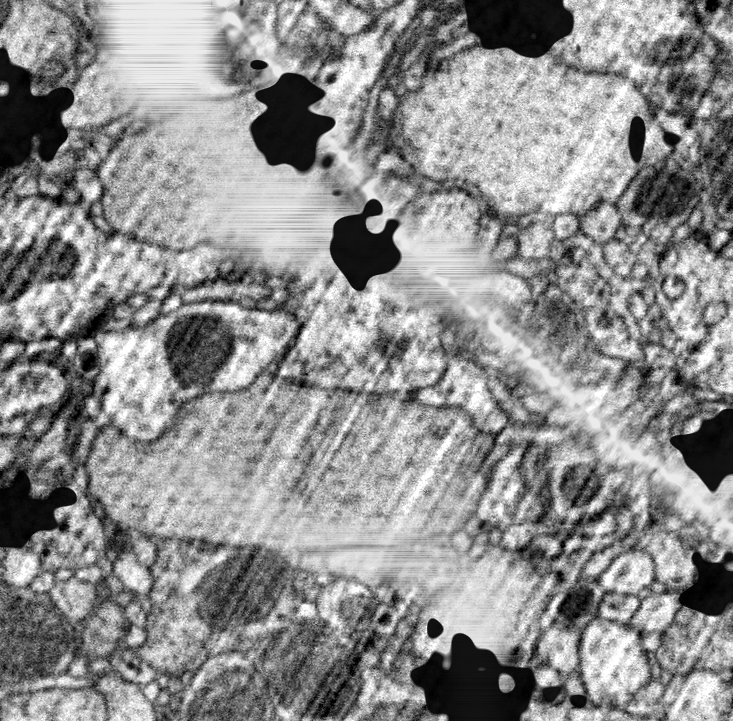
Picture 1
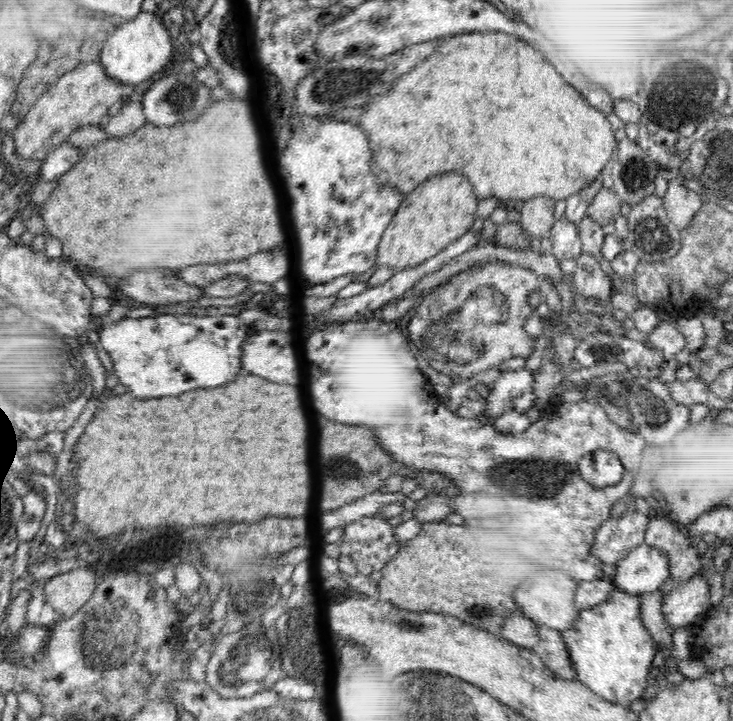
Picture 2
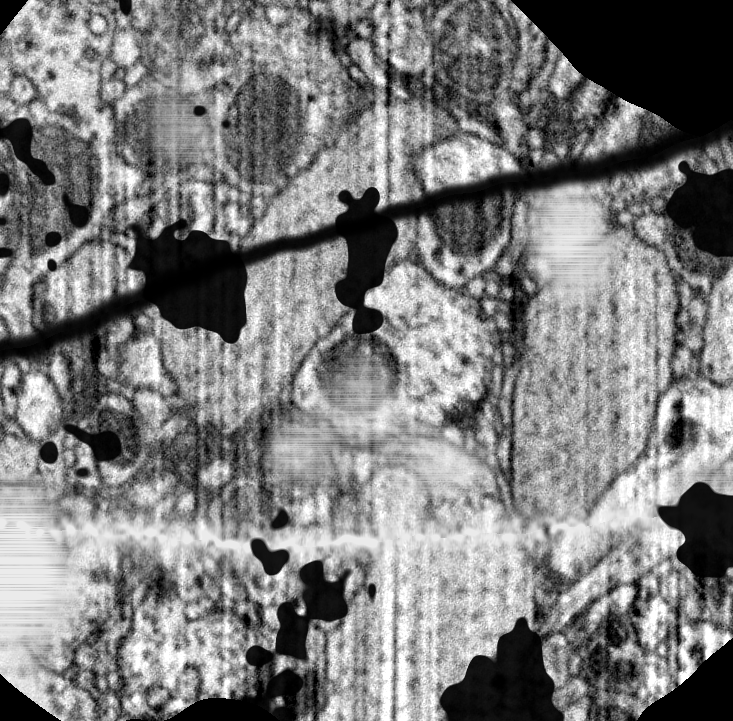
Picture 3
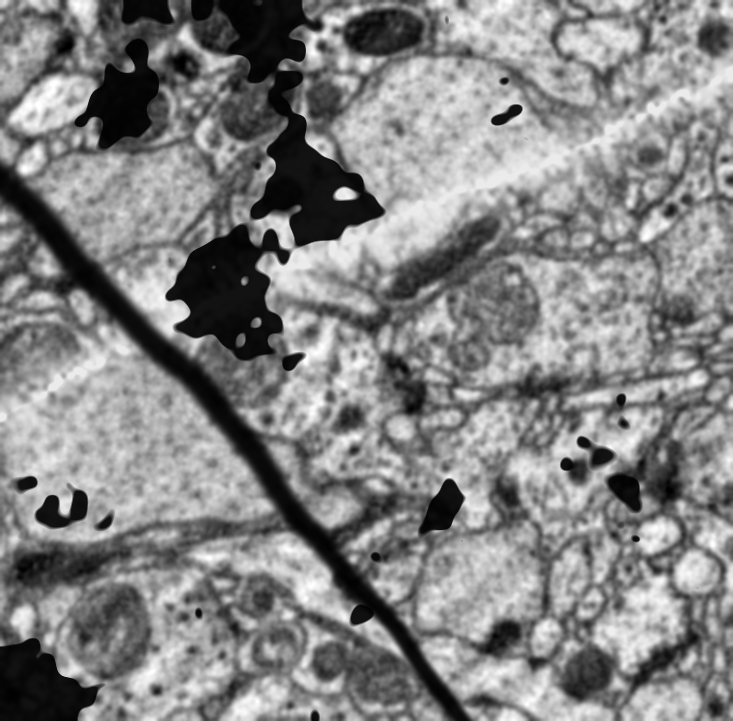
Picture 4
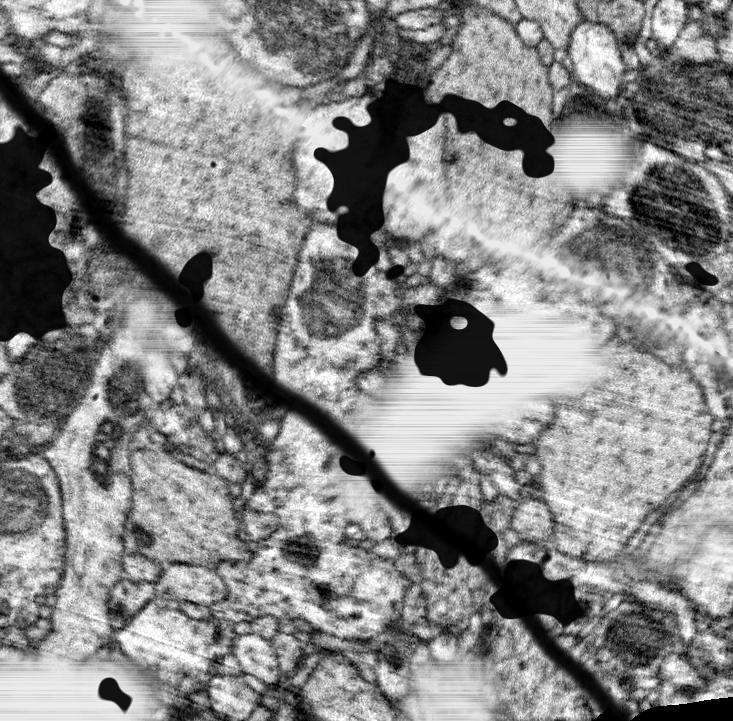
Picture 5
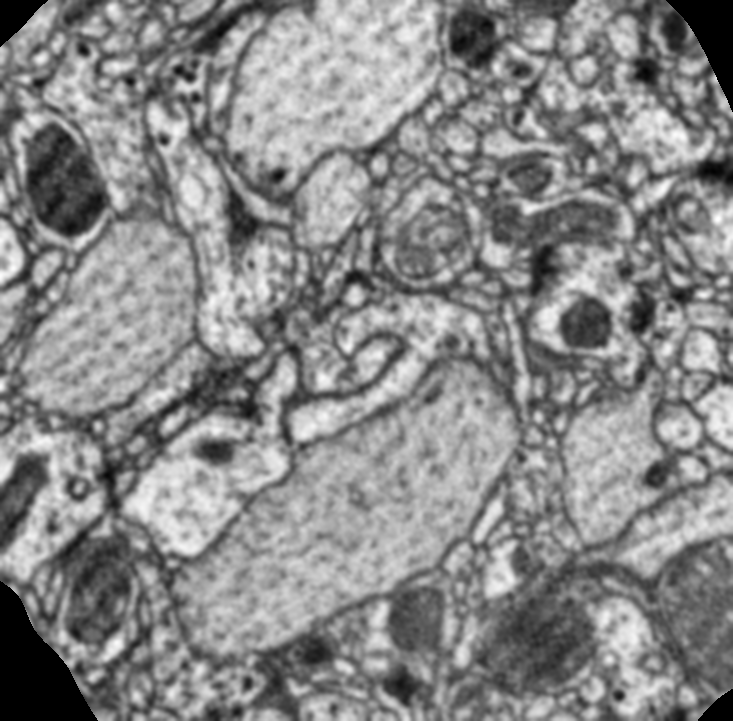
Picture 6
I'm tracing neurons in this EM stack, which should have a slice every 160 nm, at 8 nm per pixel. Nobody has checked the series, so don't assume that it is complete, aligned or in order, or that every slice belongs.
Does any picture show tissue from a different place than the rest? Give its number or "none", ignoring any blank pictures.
none

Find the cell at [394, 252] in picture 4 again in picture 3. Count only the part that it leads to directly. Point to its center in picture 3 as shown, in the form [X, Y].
[394, 501]

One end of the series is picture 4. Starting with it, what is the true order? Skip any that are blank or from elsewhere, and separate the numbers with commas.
4, 5, 2, 6, 1, 3

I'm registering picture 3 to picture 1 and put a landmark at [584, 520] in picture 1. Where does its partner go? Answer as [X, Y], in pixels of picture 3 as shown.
[102, 414]

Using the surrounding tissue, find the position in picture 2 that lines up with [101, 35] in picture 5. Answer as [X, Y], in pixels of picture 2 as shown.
[18, 562]

